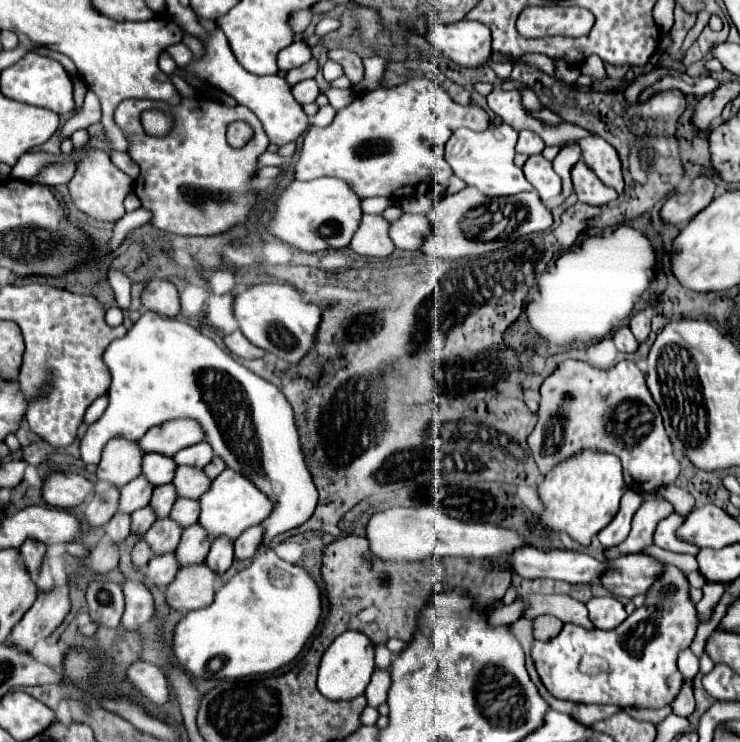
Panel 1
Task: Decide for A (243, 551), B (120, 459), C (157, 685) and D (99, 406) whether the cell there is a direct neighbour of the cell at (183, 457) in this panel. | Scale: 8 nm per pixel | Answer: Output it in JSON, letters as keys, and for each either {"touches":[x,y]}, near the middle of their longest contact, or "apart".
{"A":"apart","B":"apart","C":"apart","D":"apart"}

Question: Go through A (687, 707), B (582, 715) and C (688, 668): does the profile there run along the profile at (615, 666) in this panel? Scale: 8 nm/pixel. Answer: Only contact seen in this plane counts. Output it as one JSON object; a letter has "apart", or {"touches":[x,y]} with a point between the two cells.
{"A":{"touches":[677,694]},"B":{"touches":[582,702]},"C":{"touches":[678,665]}}

